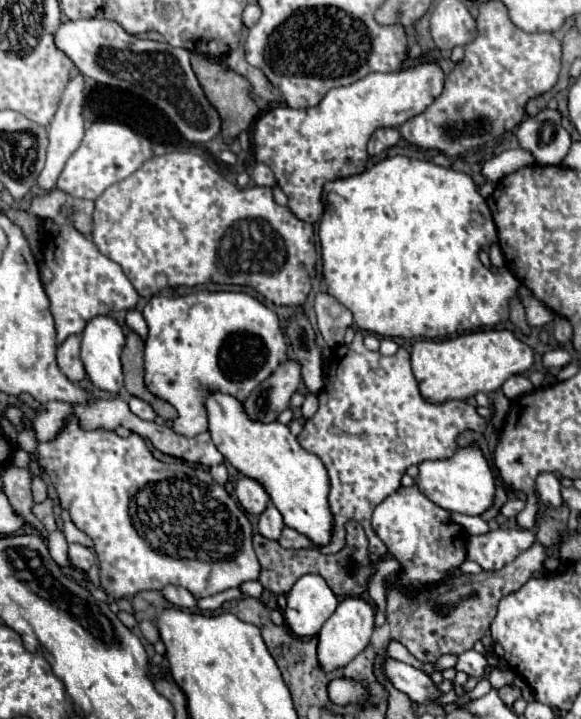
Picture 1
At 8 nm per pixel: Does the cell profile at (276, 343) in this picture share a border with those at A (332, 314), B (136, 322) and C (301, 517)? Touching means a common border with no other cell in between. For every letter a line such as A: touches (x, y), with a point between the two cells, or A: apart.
A: apart
B: touches (146, 325)
C: touches (212, 394)

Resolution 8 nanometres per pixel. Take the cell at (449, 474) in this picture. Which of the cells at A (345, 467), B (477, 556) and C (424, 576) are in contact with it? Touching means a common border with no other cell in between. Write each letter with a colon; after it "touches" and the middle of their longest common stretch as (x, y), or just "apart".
A: touches (437, 459)
B: apart
C: touches (429, 498)

